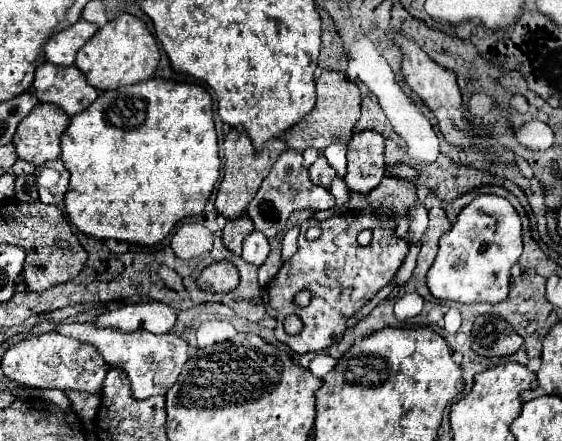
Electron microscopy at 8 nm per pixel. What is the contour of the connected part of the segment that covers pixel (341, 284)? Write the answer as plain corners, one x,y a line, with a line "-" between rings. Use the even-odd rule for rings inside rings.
361,209
359,217
353,215
339,215
329,217
317,223
321,227
321,235
315,241
305,239
305,223
301,225
299,233
299,251
281,265
279,273
271,279
267,291
271,299
271,307
275,309
275,337
289,345
297,353
311,353
321,351
333,343
337,343
343,337
347,319
363,307
379,289
383,289
401,267
409,243
405,239
399,239
393,235
393,223
381,223
371,209
-
363,229
373,229
373,239
367,247
361,247
357,243
357,235
-
309,289
313,293
313,301
309,307
301,309
295,307
293,297
297,291
-
287,315
299,315
305,323
301,335
291,337
283,329
283,321

